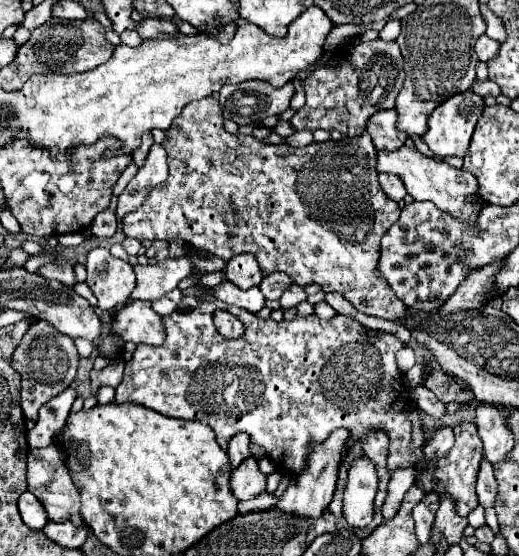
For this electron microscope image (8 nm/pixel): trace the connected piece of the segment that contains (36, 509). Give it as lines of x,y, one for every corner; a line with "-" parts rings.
24,491
18,499
18,509
22,515
22,521
30,527
30,529
42,529
44,523
48,521
48,515
42,507
42,503
36,499
34,493

